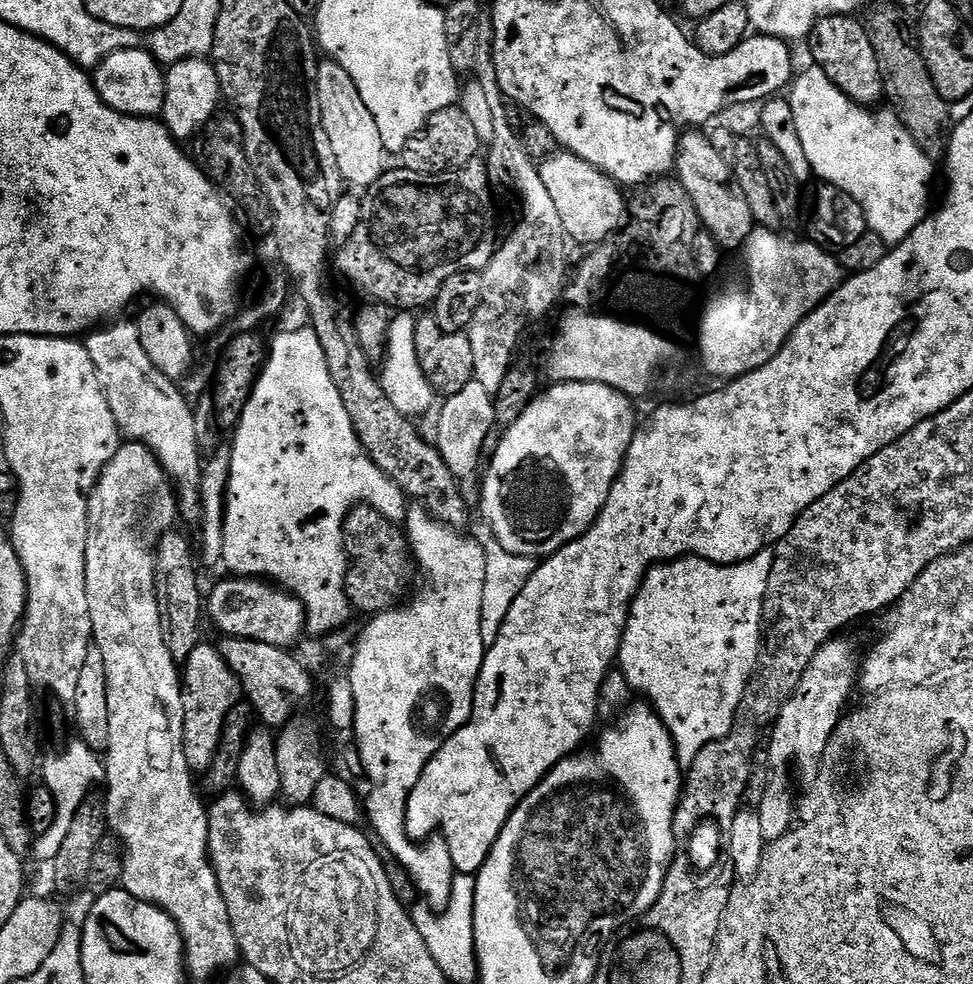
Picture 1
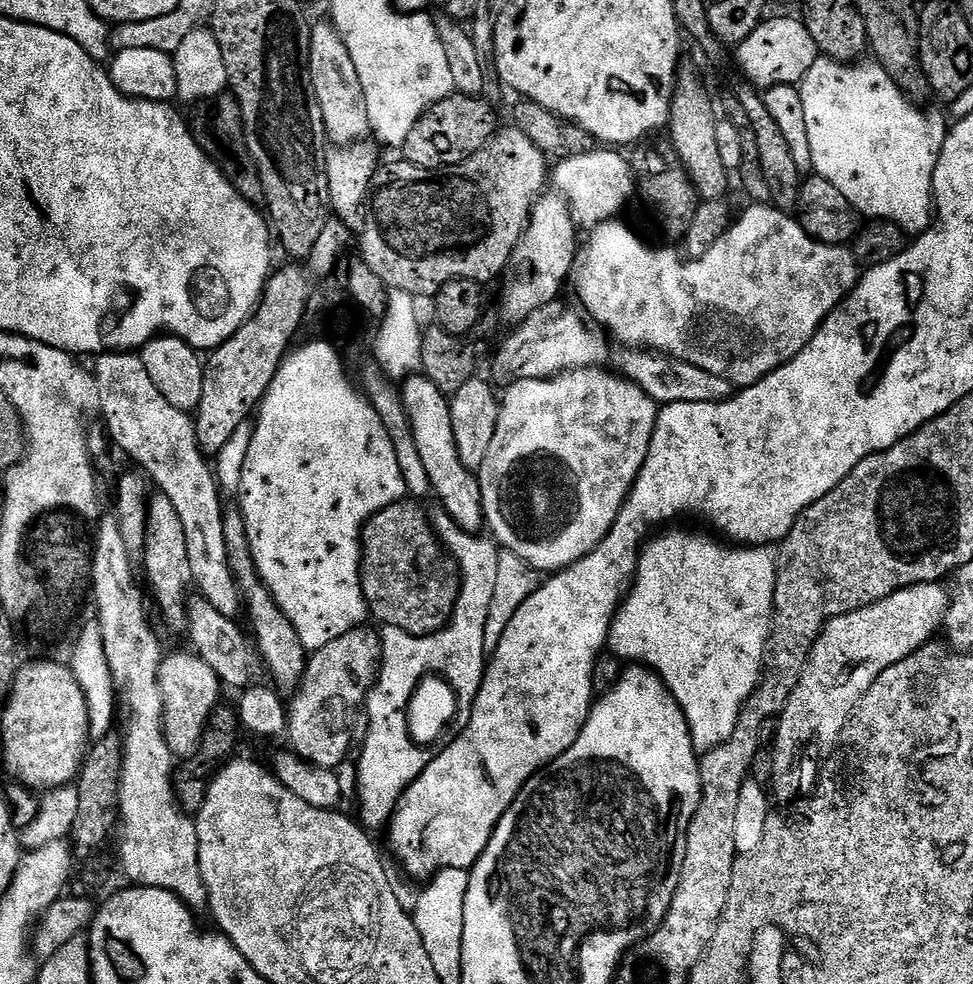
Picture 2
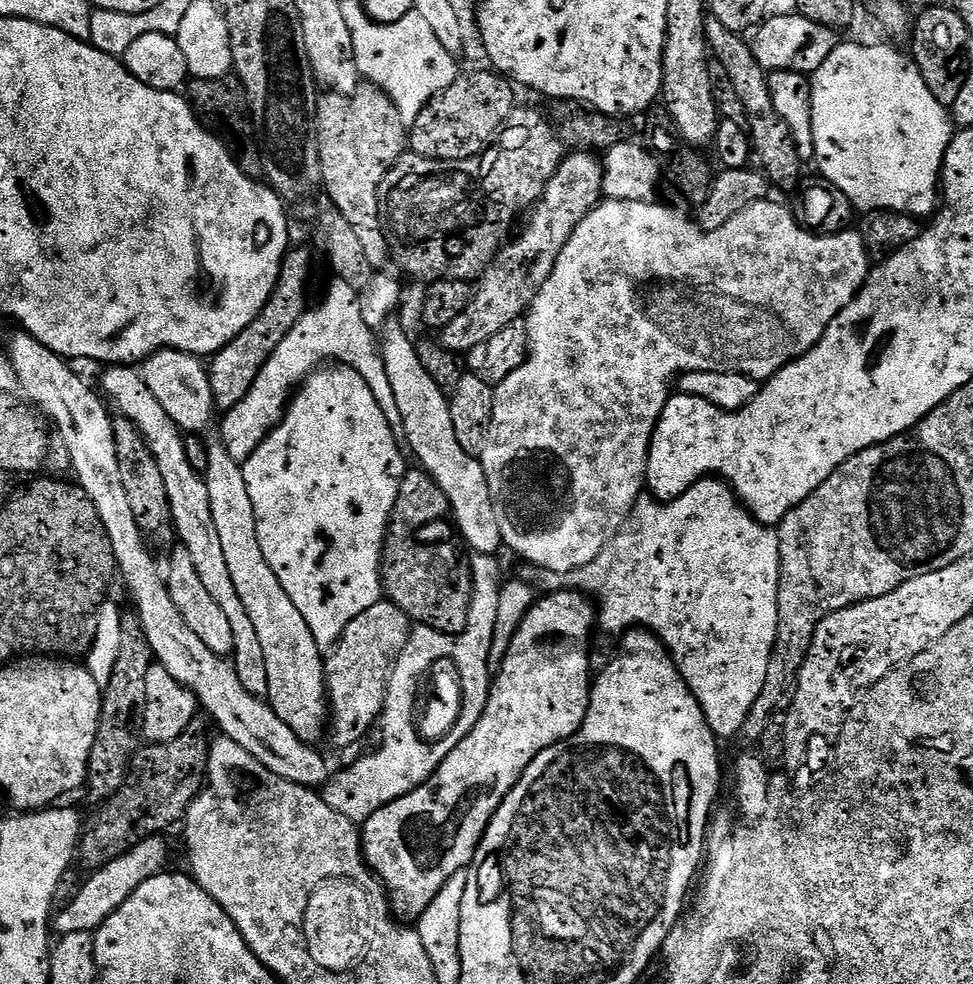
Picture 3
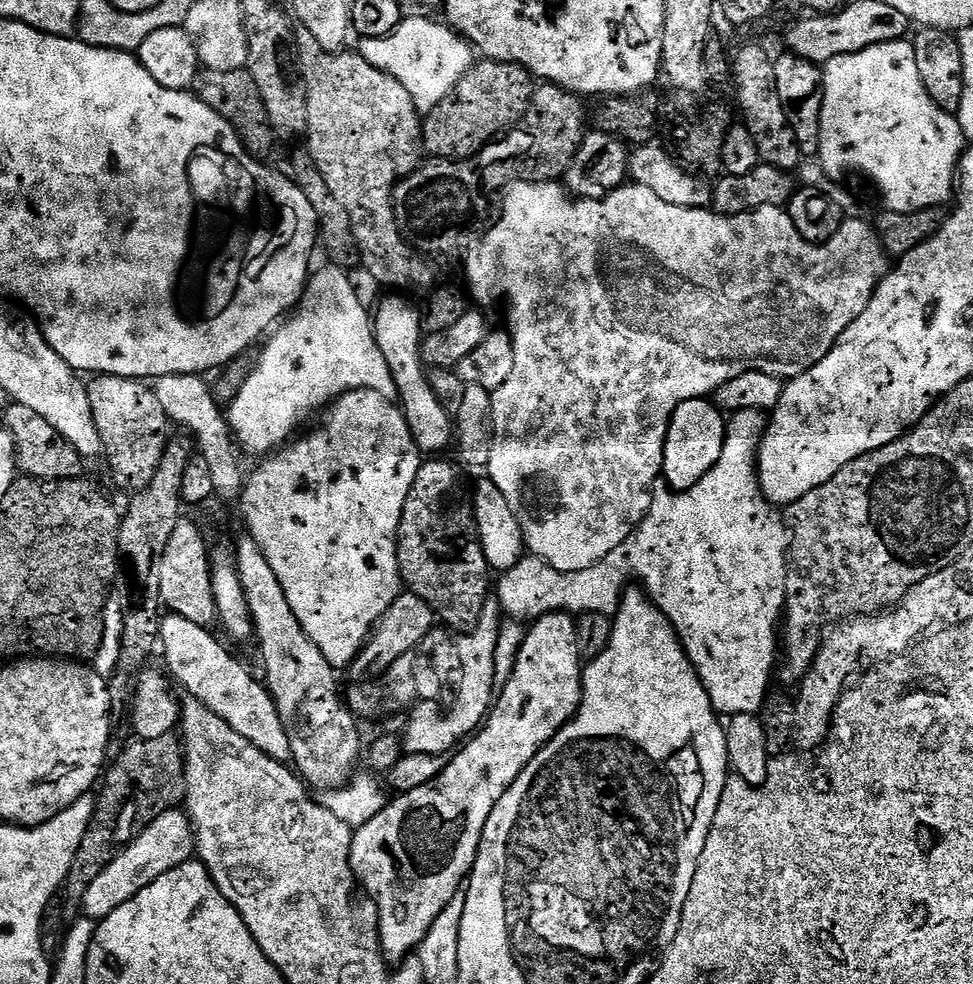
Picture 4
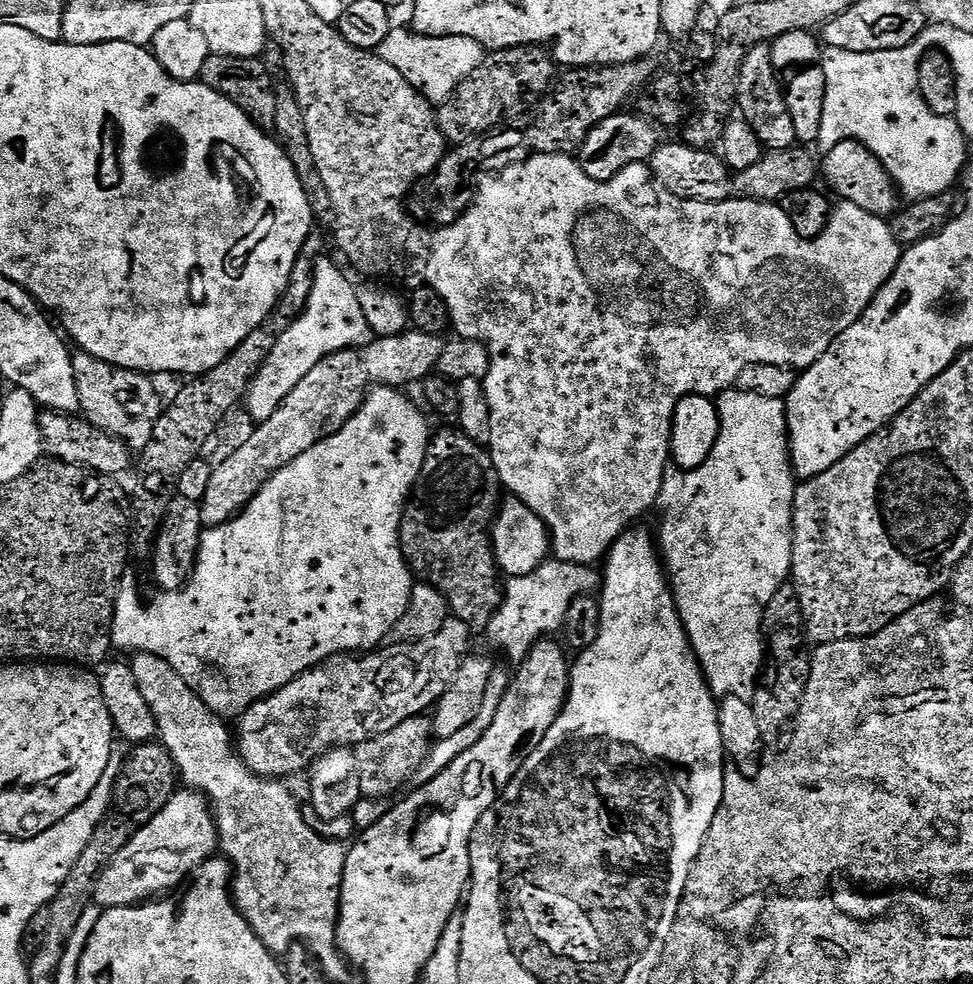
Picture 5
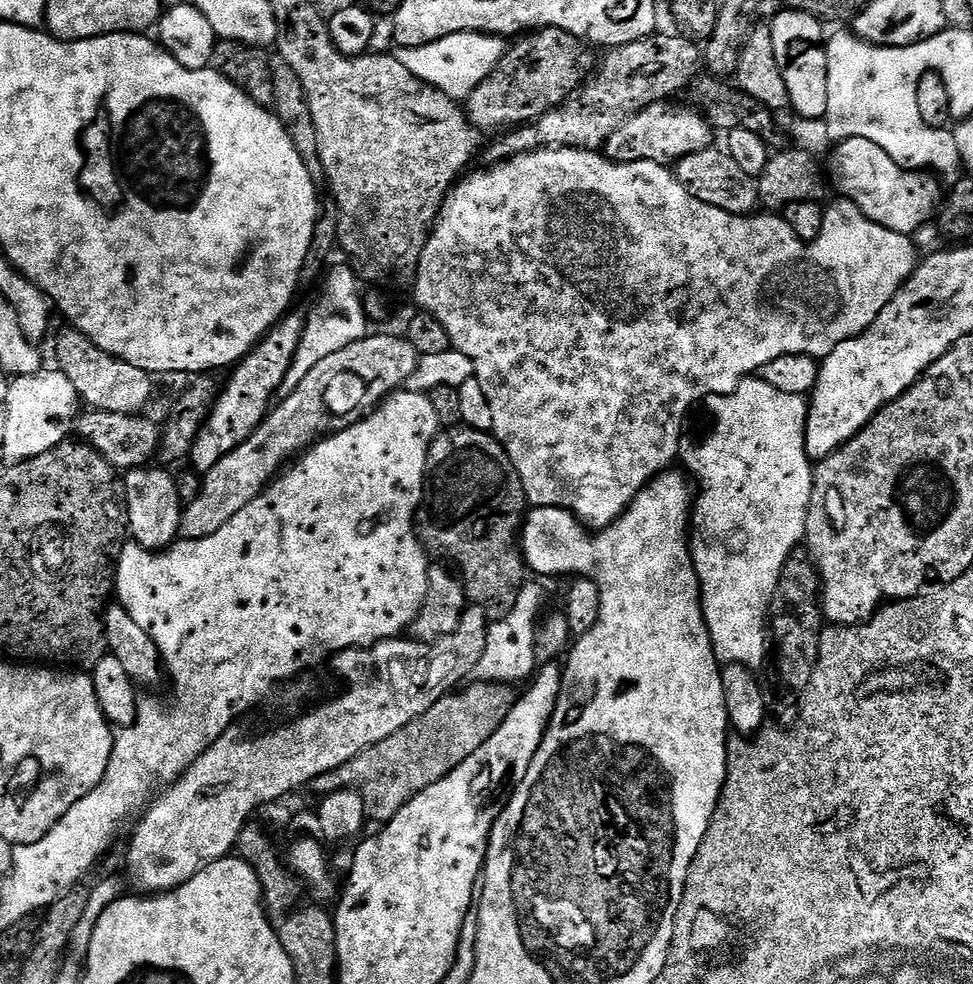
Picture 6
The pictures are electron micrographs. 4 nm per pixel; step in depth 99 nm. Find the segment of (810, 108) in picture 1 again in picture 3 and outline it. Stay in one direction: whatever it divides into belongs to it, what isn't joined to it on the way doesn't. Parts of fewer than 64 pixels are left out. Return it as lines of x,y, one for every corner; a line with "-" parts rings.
837,43
830,58
822,62
822,66
816,72
811,73
812,82
812,121
814,122
814,150
816,158
815,167
820,167
819,175
828,180
851,202
857,213
867,214
870,212
897,212
907,214
909,217
931,217
938,208
938,189
942,184
942,169
944,159
948,153
948,147
954,135
954,127
948,121
949,109
944,108
936,101
934,94
926,86
918,66
907,55
904,56
891,43
888,44
844,44

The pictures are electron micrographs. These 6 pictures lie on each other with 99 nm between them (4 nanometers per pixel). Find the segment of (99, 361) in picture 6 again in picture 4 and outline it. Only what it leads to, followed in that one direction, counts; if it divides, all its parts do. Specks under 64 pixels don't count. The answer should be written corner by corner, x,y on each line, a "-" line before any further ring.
96,374
87,381
90,410
94,414
94,426
98,426
98,434
102,438
103,455
108,456
108,464
112,472
132,490
146,488
150,478
154,478
154,470
164,457
166,435
164,431
170,427
167,414
162,410
162,402
158,402
155,387
143,380
131,380
125,376
106,376

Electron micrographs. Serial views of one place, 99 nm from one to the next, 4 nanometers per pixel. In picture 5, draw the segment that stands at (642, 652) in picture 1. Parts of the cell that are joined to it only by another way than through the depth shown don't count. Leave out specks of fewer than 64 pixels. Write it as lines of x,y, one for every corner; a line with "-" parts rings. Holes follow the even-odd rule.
729,390
719,393
715,406
720,416
720,433
714,442
714,450
708,455
706,462
691,470
669,470
664,474
658,501
658,509
660,508
661,512
658,551
666,569
672,596
676,599
678,614
682,618
688,641
691,642
700,668
704,672
704,681
708,683
708,689
717,698
733,696
751,701
752,695
756,692
756,679
759,676
761,679
762,669
766,664
766,641
762,635
764,611
770,598
774,598
774,594
778,594
778,590
785,587
786,581
792,575
792,507
796,497
798,477
792,471
792,457
788,454
788,410
783,399
766,398
757,392
-
549,558
538,566
538,570
525,576
509,576
506,583
502,588
500,608
488,623
486,635
489,642
501,648
510,659
523,662
535,644
563,629
570,604
579,596
595,593
601,587
602,576
595,567
587,564

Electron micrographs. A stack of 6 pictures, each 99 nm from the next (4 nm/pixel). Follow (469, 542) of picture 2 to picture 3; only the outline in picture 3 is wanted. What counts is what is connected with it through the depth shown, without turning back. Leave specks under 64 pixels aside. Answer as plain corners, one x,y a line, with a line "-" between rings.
496,556
471,557
472,562
472,601
468,611
466,630
455,637
456,668
464,691
461,702
461,716
454,730
446,737
440,748
424,748
416,744
416,738
410,738
408,731
414,727
414,701
412,683
407,679
388,681
388,697
384,700
384,715
378,721
378,732
384,735
380,749
373,756
364,756
349,772
340,772
323,785
324,801
338,814
350,818
358,826
390,802
410,794
420,784
425,784
433,776
440,763
452,753
453,747
469,736
478,726
482,714
488,705
488,695
492,689
494,676
500,672
506,652
510,648
514,634
524,621
526,614
536,600
531,585
514,580
506,583
500,591
500,564

